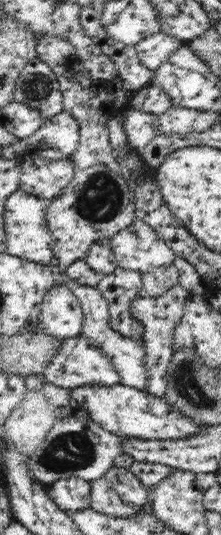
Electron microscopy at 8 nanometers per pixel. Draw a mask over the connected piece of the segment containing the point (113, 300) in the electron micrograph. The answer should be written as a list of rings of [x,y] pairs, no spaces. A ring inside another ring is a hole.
[[[117,267],[111,274],[102,275],[97,287],[107,301],[108,323],[112,330],[142,340],[144,324],[130,313],[131,301],[143,295],[142,274]]]

